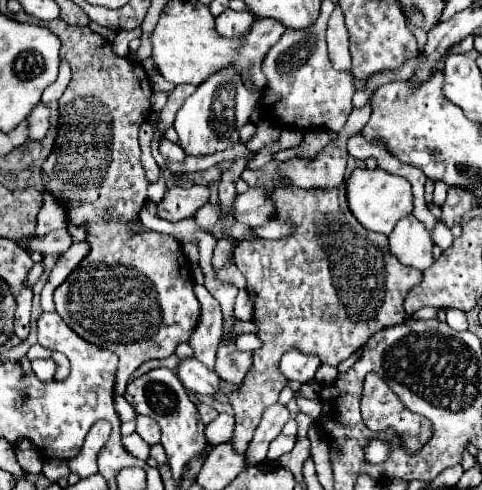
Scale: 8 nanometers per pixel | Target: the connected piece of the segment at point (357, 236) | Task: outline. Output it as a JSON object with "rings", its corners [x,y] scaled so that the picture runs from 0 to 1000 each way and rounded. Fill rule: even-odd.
{"rings":[[[716,371],[699,384],[571,384],[562,408],[571,420],[571,441],[600,445],[600,453],[612,461],[612,473],[600,486],[583,490],[508,490],[496,498],[496,506],[488,506],[492,547],[512,567],[512,596],[521,612],[529,612],[525,645],[537,669],[533,686],[546,698],[546,706],[525,718],[525,751],[512,763],[512,776],[475,812],[492,861],[479,906],[488,906],[500,922],[512,918],[512,906],[521,902],[521,890],[550,833],[579,816],[579,800],[598,782],[577,749],[579,731],[591,710],[620,710],[637,722],[662,727],[666,739],[683,747],[703,747],[753,702],[761,702],[761,694],[778,678],[824,665],[844,653],[836,612],[844,596],[873,571],[869,551],[844,547],[828,539],[828,531],[820,531],[820,522],[807,514],[803,482],[757,469],[741,453],[720,416]]]}

